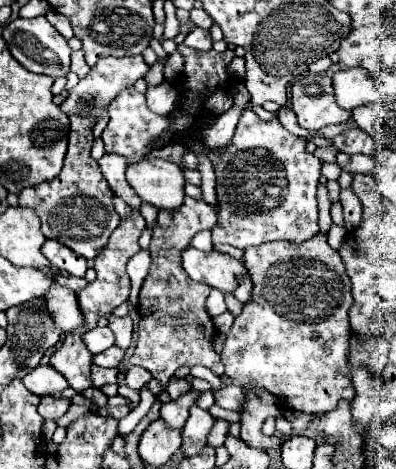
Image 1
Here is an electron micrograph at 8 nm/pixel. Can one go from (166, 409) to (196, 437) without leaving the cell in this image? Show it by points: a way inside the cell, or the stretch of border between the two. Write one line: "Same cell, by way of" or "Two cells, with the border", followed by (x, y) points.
Two cells, with the border (181, 429), (183, 428), (185, 422), (187, 421), (187, 418), (189, 417), (189, 408), (196, 403)

